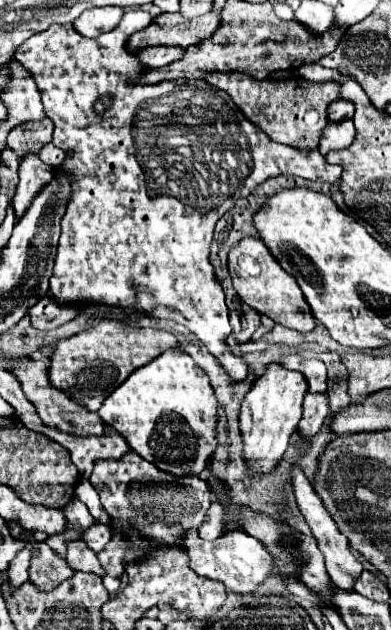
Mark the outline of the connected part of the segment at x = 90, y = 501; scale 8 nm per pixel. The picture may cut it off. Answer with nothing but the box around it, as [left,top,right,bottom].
[75,477,111,525]

